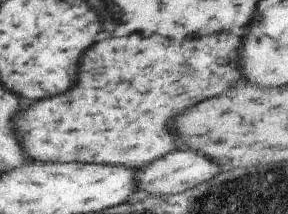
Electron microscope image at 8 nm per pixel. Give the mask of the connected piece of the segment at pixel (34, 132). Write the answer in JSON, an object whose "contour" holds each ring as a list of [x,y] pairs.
{"contour":[[[140,33],[104,39],[84,53],[80,77],[72,91],[38,101],[38,105],[34,103],[18,119],[16,125],[18,129],[22,127],[24,151],[36,161],[96,161],[134,165],[134,169],[144,167],[178,149],[178,135],[170,135],[170,121],[174,117],[204,99],[226,93],[244,77],[238,69],[238,49],[240,37],[226,33],[182,41],[170,41],[160,35],[144,37]]]}

